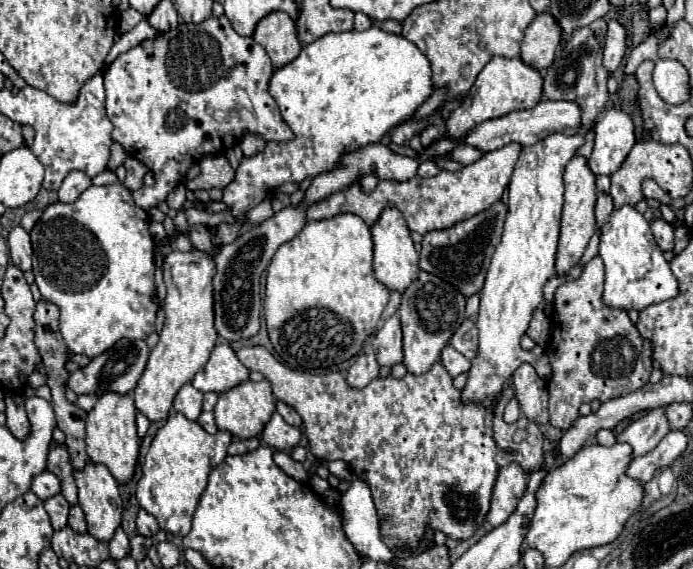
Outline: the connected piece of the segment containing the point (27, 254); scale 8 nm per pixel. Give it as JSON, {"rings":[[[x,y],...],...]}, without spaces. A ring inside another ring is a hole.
{"rings":[[[15,226],[9,232],[7,244],[9,244],[9,254],[11,254],[13,264],[17,268],[21,268],[21,270],[29,270],[31,268],[33,248],[31,248],[31,240],[29,240],[29,234],[25,232],[25,228],[23,226]]]}

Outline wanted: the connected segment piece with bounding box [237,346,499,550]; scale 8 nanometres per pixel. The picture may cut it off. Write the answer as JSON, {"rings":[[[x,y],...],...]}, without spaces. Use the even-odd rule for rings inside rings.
{"rings":[[[243,346],[239,360],[261,372],[273,388],[273,394],[293,406],[303,418],[303,430],[315,458],[343,460],[357,478],[371,486],[381,527],[381,538],[389,548],[415,550],[425,536],[427,526],[441,530],[451,540],[469,540],[483,526],[489,512],[491,490],[499,466],[495,464],[497,446],[493,430],[487,424],[487,408],[475,402],[463,402],[461,390],[453,386],[451,374],[441,362],[435,362],[425,374],[407,374],[403,378],[375,378],[363,390],[347,386],[341,372],[314,374],[287,368],[275,360],[263,346]]]}

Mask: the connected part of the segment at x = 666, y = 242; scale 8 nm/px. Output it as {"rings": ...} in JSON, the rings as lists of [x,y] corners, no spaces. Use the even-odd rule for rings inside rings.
{"rings":[[[657,218],[651,222],[651,232],[655,236],[655,242],[661,250],[673,250],[673,226],[665,222],[663,218]]]}

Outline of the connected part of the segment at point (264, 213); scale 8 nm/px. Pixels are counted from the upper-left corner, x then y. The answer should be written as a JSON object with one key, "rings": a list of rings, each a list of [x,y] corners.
{"rings":[[[263,200],[259,206],[255,206],[249,214],[247,214],[247,220],[249,222],[255,222],[255,224],[261,224],[261,222],[265,222],[267,218],[271,218],[275,212],[273,212],[273,208],[271,208],[271,202],[269,200]]]}

